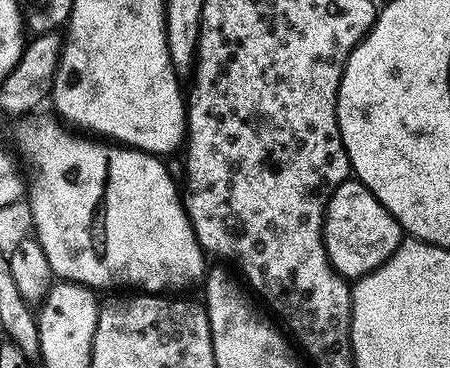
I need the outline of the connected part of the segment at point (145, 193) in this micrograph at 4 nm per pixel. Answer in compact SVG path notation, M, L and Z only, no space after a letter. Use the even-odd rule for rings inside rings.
M50 117L35 127L38 141L26 133L22 145L30 149L26 161L35 169L34 178L28 181L28 200L34 221L32 233L40 247L44 247L54 277L75 281L77 285L86 285L95 291L110 289L106 291L141 291L159 295L174 295L186 291L182 289L192 288L197 281L199 284L207 272L208 257L198 245L194 229L186 218L179 186L170 178L162 162L165 160L141 149L79 135Z

